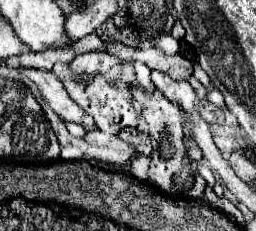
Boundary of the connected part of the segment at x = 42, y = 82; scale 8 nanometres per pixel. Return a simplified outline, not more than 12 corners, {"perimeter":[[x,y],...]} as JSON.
{"perimeter":[[20,68],[64,122],[82,122],[84,110],[50,70]]}

